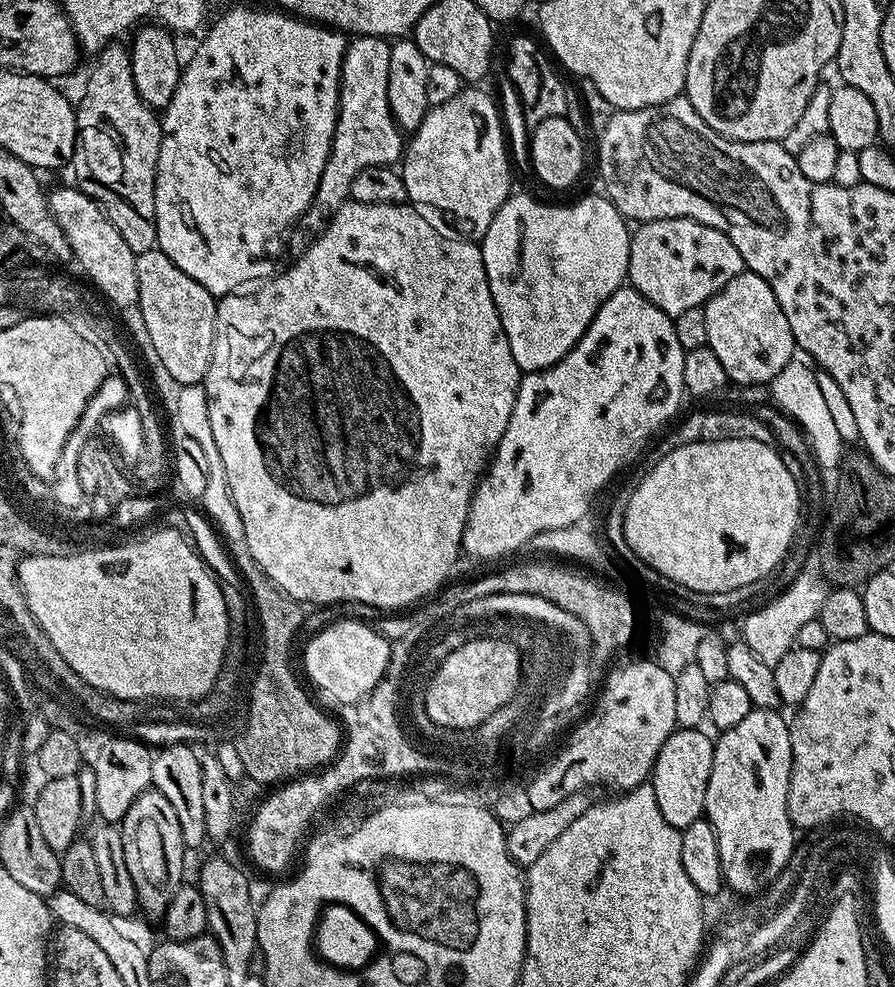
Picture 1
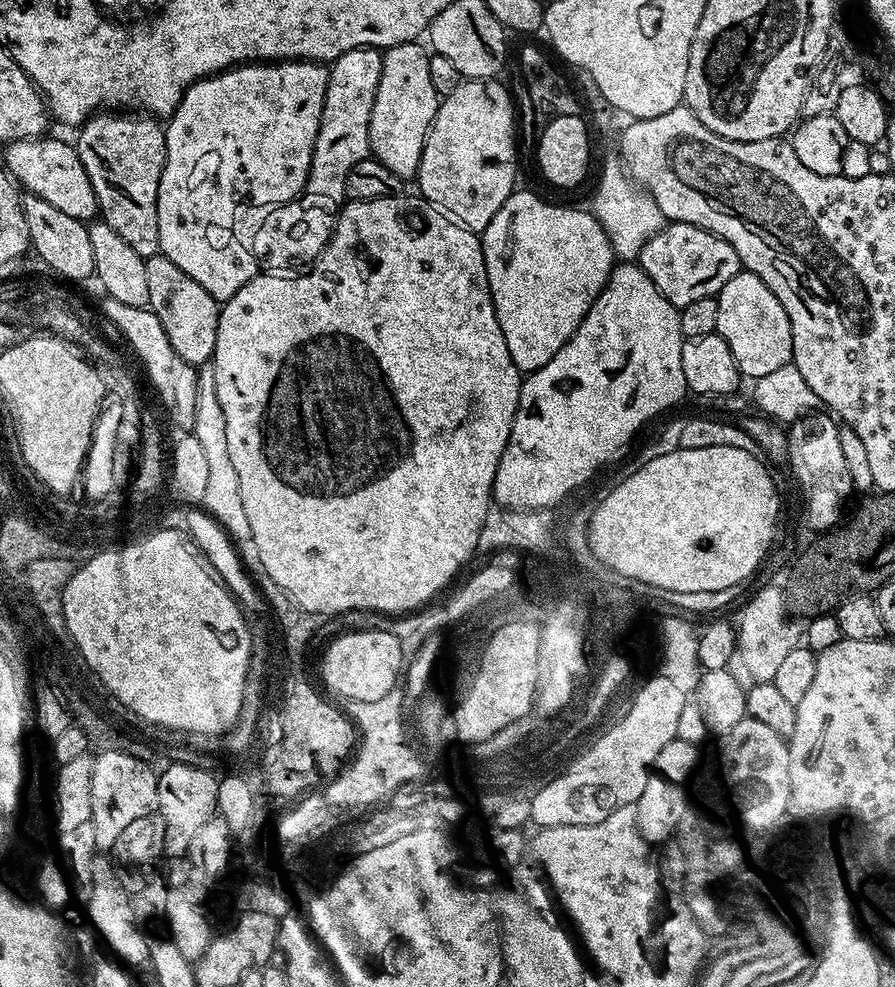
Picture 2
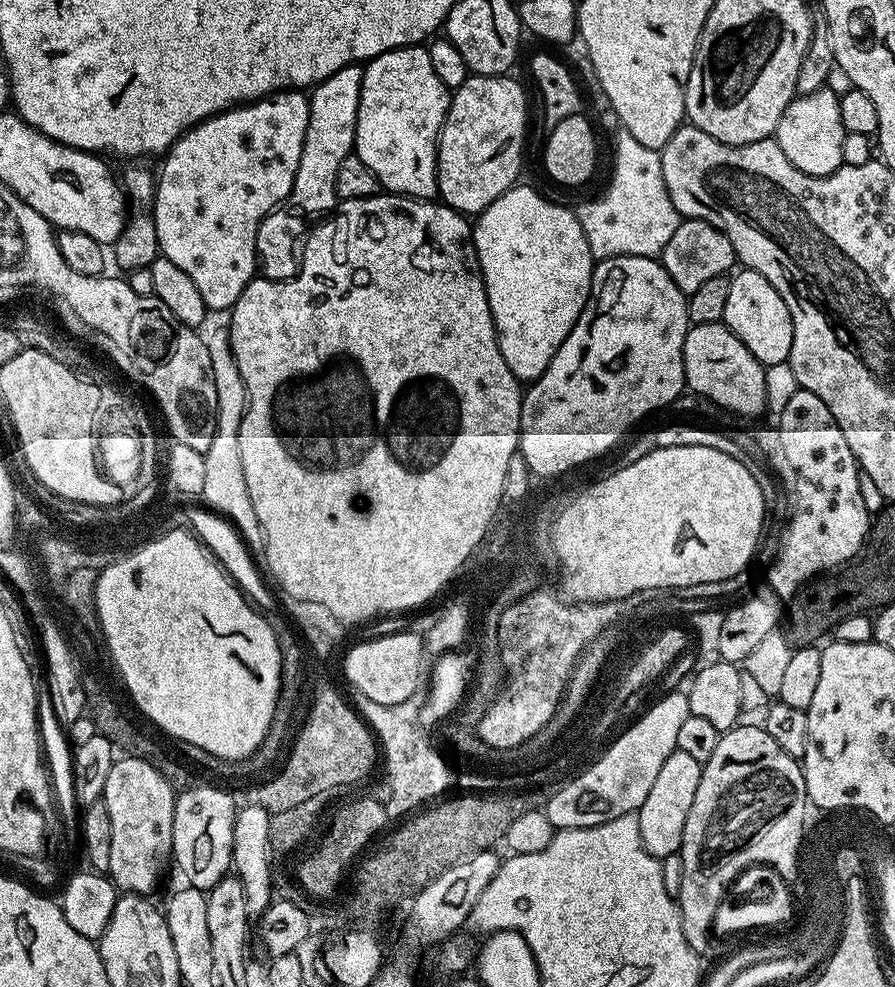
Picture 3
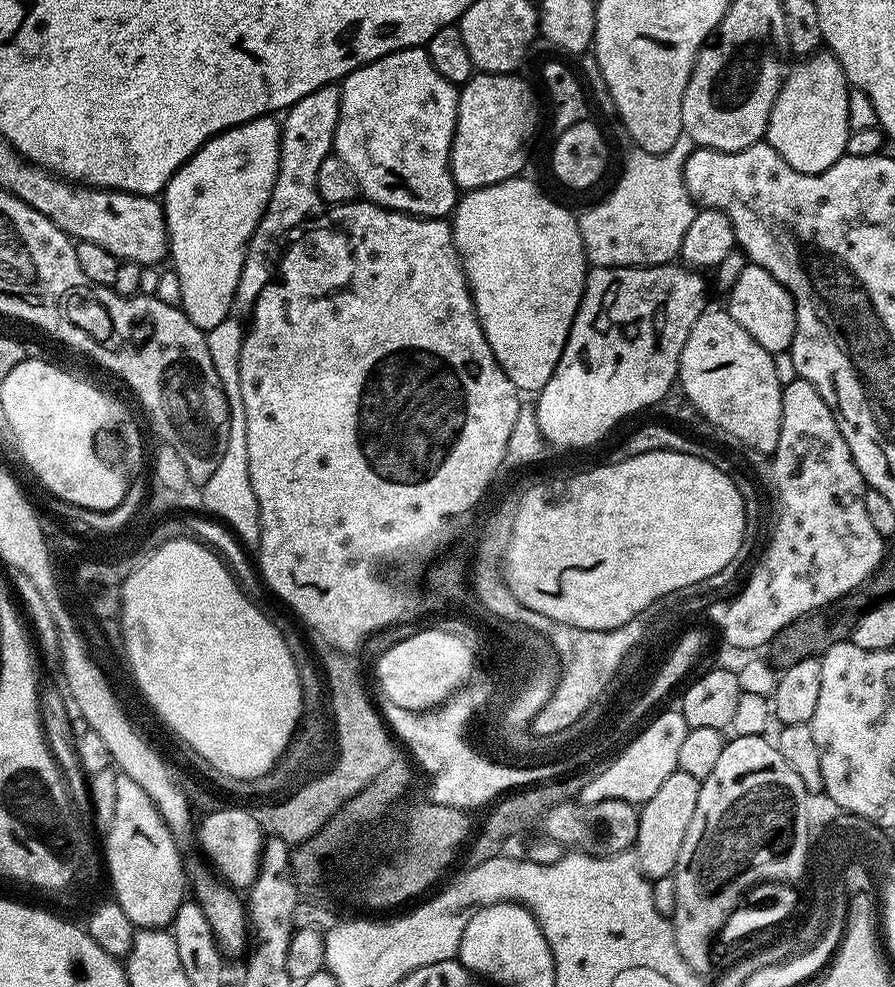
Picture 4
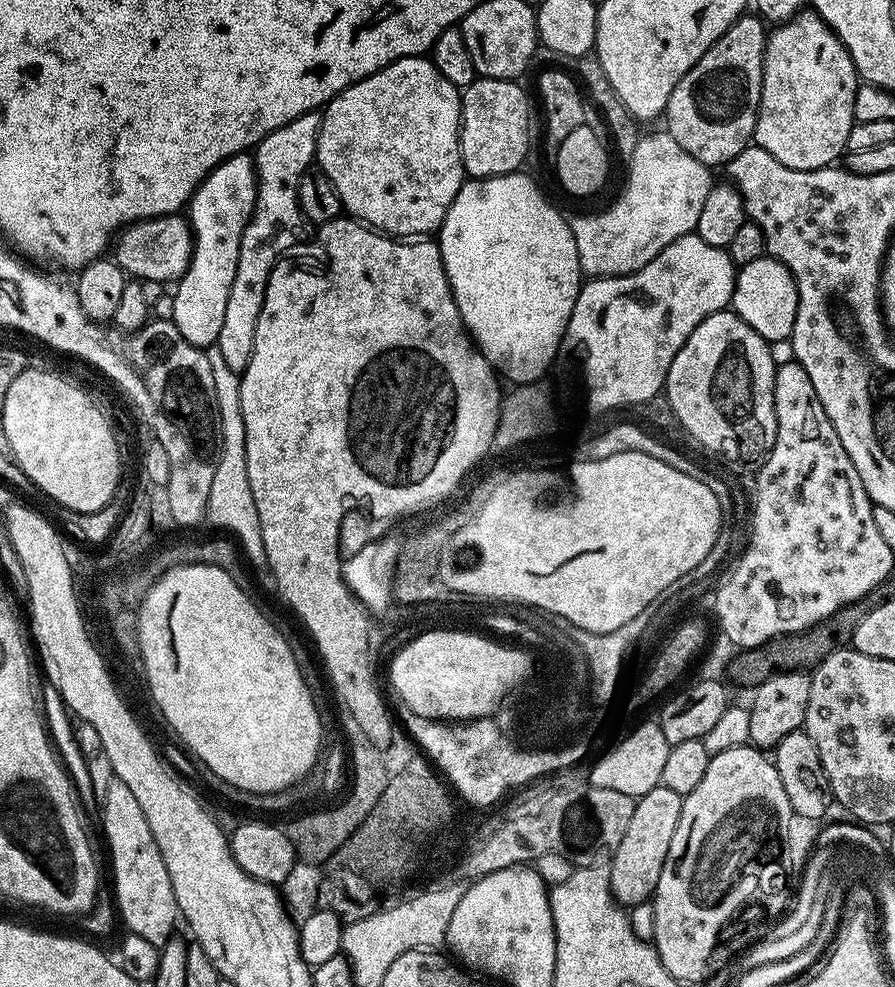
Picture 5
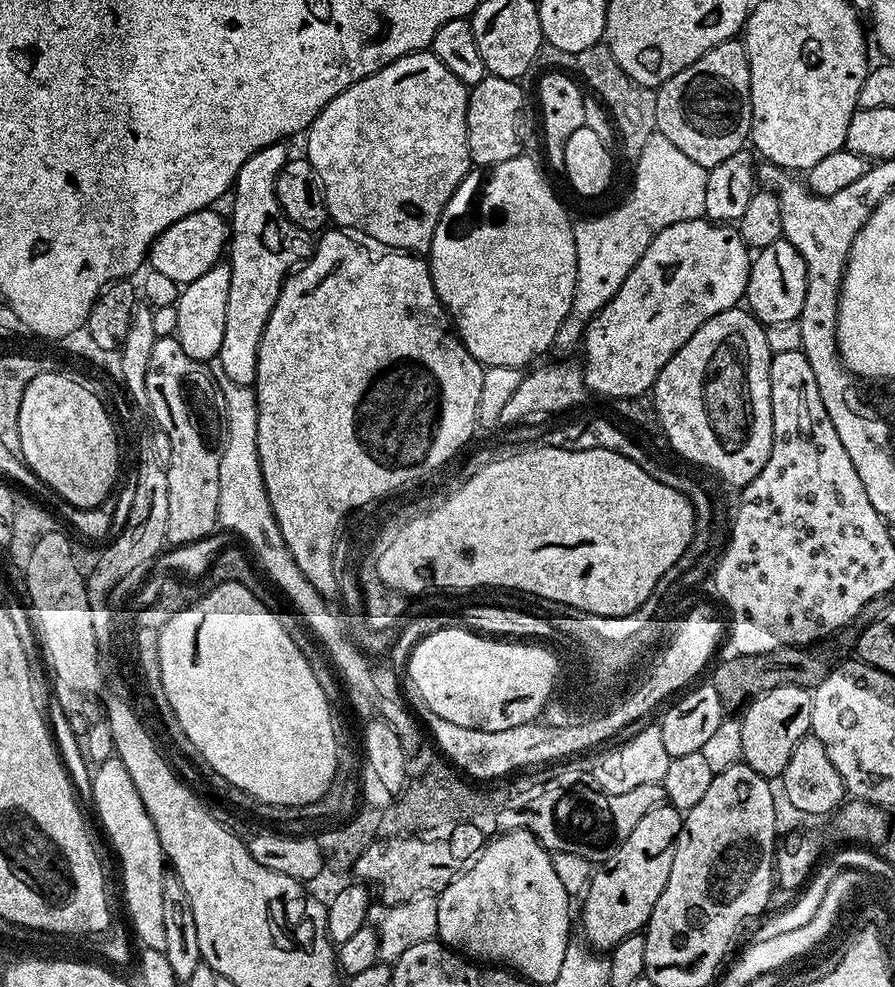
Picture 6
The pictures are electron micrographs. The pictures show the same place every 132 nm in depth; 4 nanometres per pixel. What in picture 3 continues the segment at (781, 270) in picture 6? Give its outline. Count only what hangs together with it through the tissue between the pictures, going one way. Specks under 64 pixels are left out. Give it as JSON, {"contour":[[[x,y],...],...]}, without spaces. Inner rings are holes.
{"contour":[[[745,267],[739,271],[730,279],[730,295],[726,298],[726,314],[722,323],[736,335],[742,346],[746,346],[746,350],[750,350],[750,354],[754,354],[754,358],[758,358],[760,364],[785,363],[794,342],[794,322],[790,318],[790,310],[786,302],[782,302],[782,294],[778,294],[778,290],[774,290],[762,274]]]}

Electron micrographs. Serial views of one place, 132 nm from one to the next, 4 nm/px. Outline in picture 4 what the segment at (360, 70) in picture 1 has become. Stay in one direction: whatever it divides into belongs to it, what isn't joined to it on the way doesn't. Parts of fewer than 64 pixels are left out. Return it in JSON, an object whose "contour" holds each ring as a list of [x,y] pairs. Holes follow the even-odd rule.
{"contour":[[[327,84],[314,94],[306,94],[297,104],[287,109],[280,124],[280,160],[279,174],[275,179],[270,202],[259,220],[256,232],[248,244],[246,260],[243,262],[241,277],[235,290],[233,313],[240,318],[247,317],[255,307],[262,290],[271,283],[274,276],[274,264],[270,262],[270,252],[282,234],[298,225],[306,218],[315,219],[324,203],[318,194],[318,171],[330,155],[333,155],[332,143],[338,126],[340,113],[340,88],[336,84]]]}

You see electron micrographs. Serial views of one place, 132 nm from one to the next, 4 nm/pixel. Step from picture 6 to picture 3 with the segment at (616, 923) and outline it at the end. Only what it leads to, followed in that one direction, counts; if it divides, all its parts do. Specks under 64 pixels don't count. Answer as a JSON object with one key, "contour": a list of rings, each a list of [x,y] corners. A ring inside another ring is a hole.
{"contour":[[[675,751],[666,758],[666,762],[662,762],[662,770],[658,770],[658,778],[654,778],[654,786],[650,786],[650,794],[646,794],[646,802],[642,802],[638,809],[642,846],[650,855],[663,858],[679,853],[686,814],[690,814],[690,806],[694,806],[694,794],[701,778],[702,766],[690,758],[690,754]]]}

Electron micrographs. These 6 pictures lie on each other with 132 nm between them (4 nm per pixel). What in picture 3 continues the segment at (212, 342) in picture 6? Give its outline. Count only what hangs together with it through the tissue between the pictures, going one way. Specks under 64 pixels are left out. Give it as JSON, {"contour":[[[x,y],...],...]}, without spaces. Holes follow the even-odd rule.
{"contour":[[[300,90],[277,92],[271,98],[242,104],[203,120],[188,129],[163,157],[164,169],[158,172],[154,222],[163,259],[186,270],[202,294],[205,309],[231,310],[242,290],[257,275],[256,231],[264,219],[277,211],[291,194],[302,156],[302,142],[310,118],[309,97]]]}

